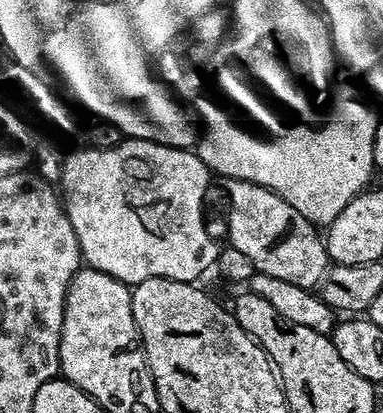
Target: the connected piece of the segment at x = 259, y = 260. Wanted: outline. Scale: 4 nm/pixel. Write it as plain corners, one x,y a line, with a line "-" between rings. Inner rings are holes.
241,182
236,188
236,208
228,219
231,250
245,254
256,271
278,277
278,281
315,288
330,266
328,249
321,232
284,201
279,193
246,182

